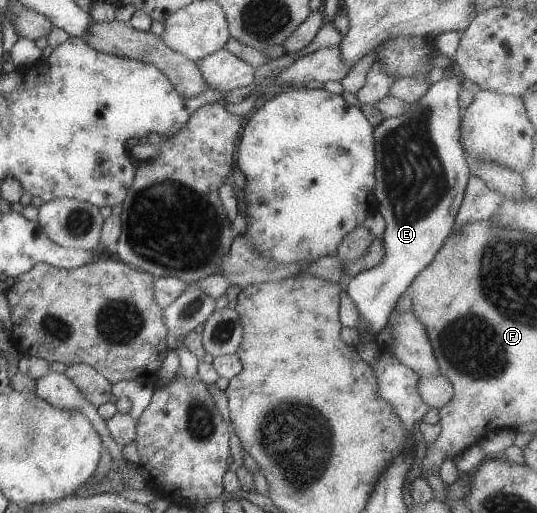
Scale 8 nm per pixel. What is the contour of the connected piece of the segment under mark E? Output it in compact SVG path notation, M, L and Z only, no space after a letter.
M453 66L438 81L431 82L428 89L401 114L384 118L373 128L375 153L375 191L373 209L384 218L385 228L381 238L385 255L374 267L362 270L345 281L344 289L354 302L366 328L375 335L387 325L390 312L395 309L398 296L414 279L414 276L432 261L434 254L451 233L455 215L463 200L463 193L472 170L459 139L460 112L457 102L461 90L460 75Z

